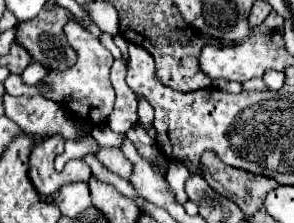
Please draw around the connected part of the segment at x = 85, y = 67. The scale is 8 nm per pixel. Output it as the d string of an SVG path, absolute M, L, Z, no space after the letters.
M76 20L68 22L64 26L64 32L66 32L66 38L70 42L70 46L76 50L78 54L78 62L70 68L70 70L52 70L48 78L44 78L44 82L48 82L54 90L48 94L50 100L56 100L56 102L68 102L72 104L88 104L90 108L92 106L100 106L102 108L102 116L86 116L86 122L88 124L96 124L96 122L104 122L108 118L108 114L112 112L112 106L114 106L114 88L108 80L108 74L110 74L110 66L114 62L112 54L82 26L78 24Z

